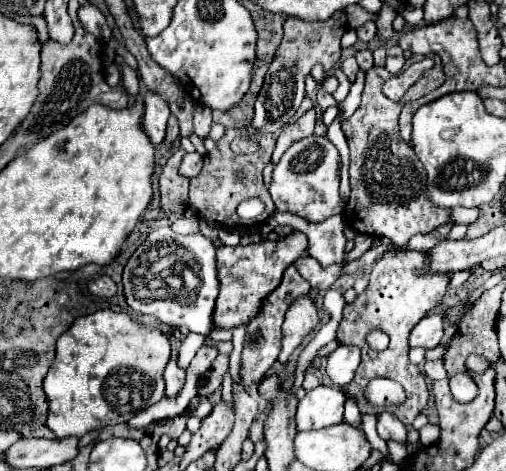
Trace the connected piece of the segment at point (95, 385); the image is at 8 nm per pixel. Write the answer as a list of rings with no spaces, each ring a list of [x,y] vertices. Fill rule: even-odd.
[[[97,310],[79,316],[57,340],[57,354],[43,386],[49,402],[47,426],[57,438],[81,438],[115,420],[127,422],[165,396],[163,370],[171,358],[169,338],[135,322],[129,314]]]

